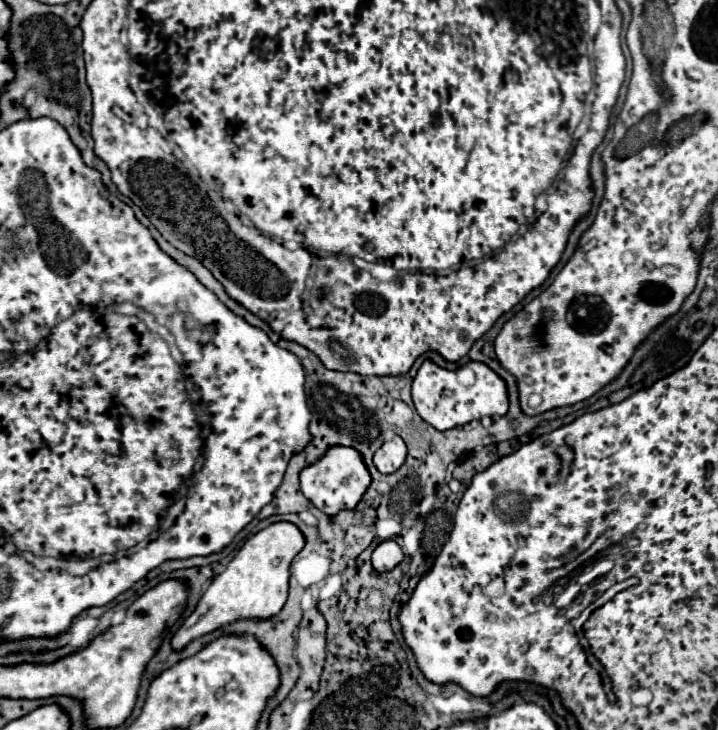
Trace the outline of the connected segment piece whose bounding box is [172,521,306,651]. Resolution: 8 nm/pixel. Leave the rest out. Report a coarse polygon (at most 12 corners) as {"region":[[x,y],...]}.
{"region":[[290,521],[252,535],[172,637],[276,615],[306,545]]}

